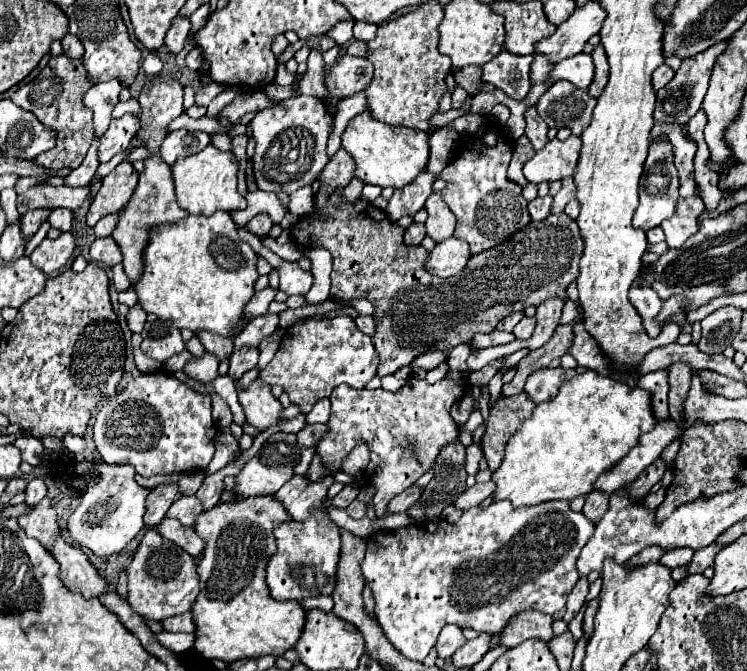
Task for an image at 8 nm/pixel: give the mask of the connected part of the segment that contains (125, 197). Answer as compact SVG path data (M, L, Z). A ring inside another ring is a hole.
M127 160L121 162L111 174L107 174L103 178L103 186L99 194L91 202L91 208L87 212L87 224L95 226L99 218L119 212L133 196L135 186L137 186L137 176L139 174Z

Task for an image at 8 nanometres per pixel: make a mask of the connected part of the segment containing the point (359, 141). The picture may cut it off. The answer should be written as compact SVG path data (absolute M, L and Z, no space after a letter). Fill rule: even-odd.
M369 110L355 116L347 130L343 132L341 146L355 160L355 176L365 184L375 184L381 188L399 190L405 184L411 184L421 172L425 172L429 162L429 134L421 130L411 130L403 126L389 126L371 118Z

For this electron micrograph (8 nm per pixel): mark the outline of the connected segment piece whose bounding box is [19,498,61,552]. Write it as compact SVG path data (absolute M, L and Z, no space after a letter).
M43 498L33 508L33 512L29 512L27 516L21 516L19 526L25 530L27 536L37 538L49 552L51 552L53 544L57 542L57 538L61 536L61 528L57 524L55 508L51 506L49 498Z

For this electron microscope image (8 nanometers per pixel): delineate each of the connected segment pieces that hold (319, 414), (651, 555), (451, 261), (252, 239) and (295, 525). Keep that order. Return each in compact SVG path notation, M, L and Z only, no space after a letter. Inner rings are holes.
M321 398L321 400L319 400L315 406L313 406L313 410L305 414L305 420L307 420L307 424L327 422L327 420L329 420L329 408L331 408L329 400L327 400L327 398Z
M649 546L649 548L641 550L637 556L633 556L633 560L629 560L629 564L625 564L625 568L631 570L631 568L635 568L635 566L643 566L643 564L647 564L647 562L659 562L663 554L665 554L663 548Z
M447 238L433 248L425 268L439 278L449 278L461 272L461 268L465 268L465 264L469 262L469 258L471 258L471 252L465 240Z
M239 227L238 235L241 240L247 242L258 255L265 258L273 268L277 268L277 272L279 272L279 276L281 276L279 290L287 292L288 296L305 296L305 294L309 292L309 288L311 288L311 284L313 284L311 272L301 270L301 268L297 266L297 262L289 262L289 260L283 260L283 258L279 258L277 254L273 254L269 248L263 246L257 236L248 232L244 227Z
M313 514L305 522L285 522L275 530L277 538L277 554L267 564L267 586L275 600L305 600L311 596L331 596L333 584L337 584L337 560L341 558L341 530L331 522L325 514Z

